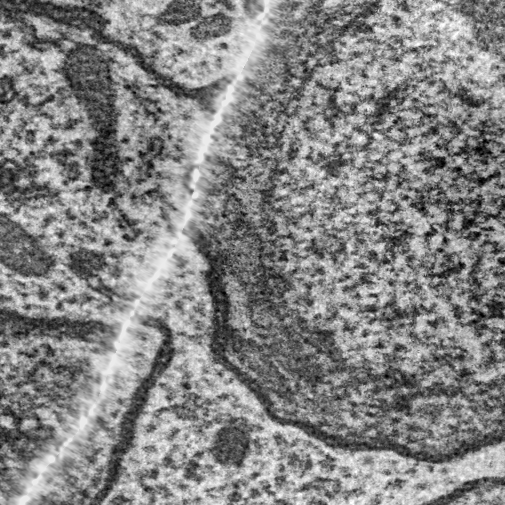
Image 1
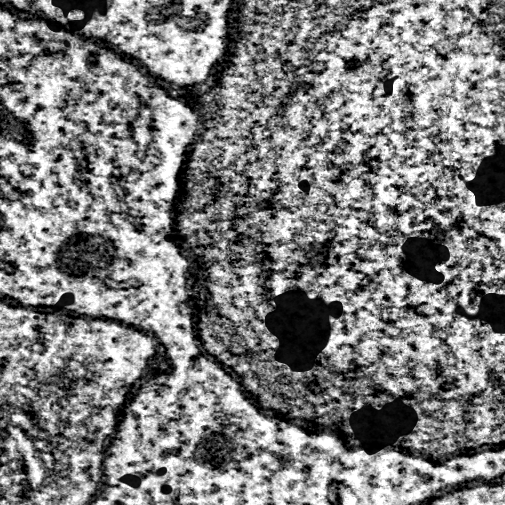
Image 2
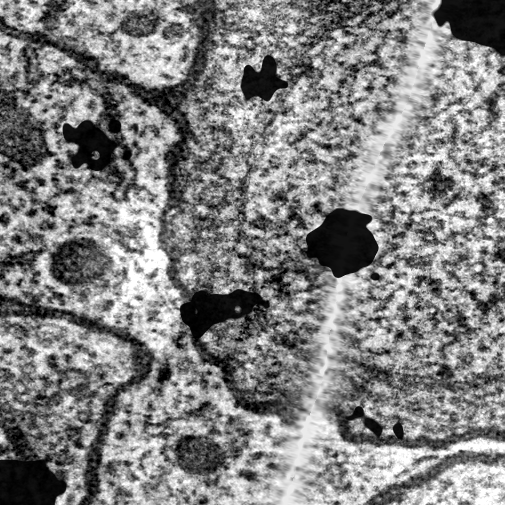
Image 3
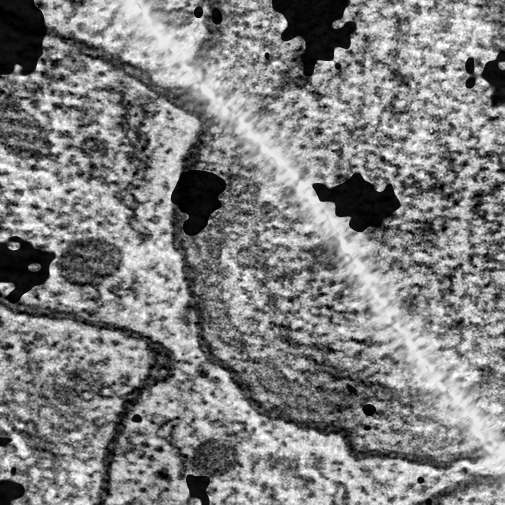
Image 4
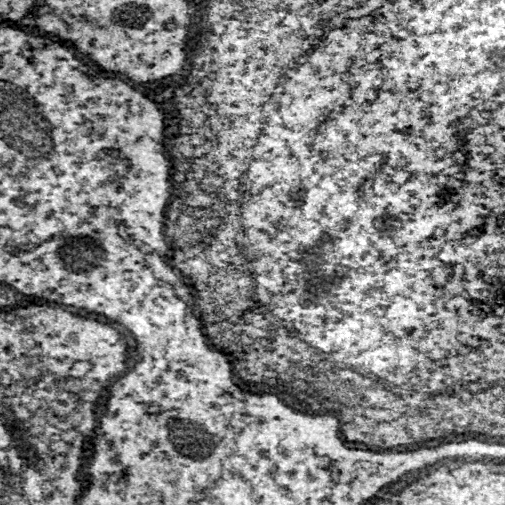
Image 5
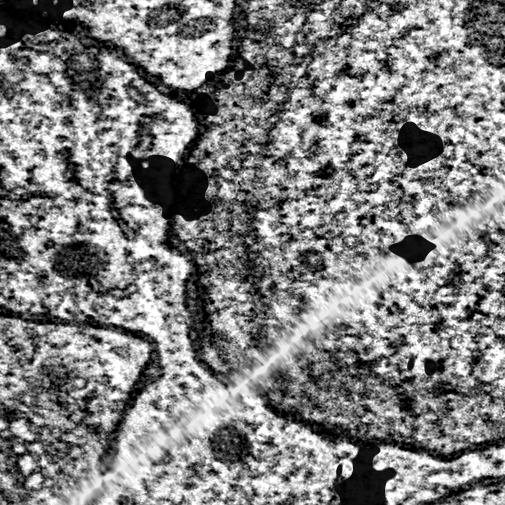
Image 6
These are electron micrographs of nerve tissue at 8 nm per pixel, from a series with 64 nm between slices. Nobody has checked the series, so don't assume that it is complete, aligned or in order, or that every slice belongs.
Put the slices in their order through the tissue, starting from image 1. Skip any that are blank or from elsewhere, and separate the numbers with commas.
1, 6, 2, 4, 3, 5

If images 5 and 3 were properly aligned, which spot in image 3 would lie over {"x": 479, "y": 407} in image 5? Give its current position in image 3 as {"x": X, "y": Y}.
{"x": 481, "y": 399}

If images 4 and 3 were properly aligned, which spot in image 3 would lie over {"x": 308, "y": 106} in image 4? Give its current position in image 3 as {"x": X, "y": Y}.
{"x": 313, "y": 121}

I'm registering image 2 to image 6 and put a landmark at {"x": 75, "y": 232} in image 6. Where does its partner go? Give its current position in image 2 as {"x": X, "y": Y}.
{"x": 82, "y": 226}

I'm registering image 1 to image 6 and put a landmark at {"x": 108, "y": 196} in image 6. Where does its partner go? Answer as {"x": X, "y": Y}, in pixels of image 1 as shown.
{"x": 112, "y": 196}

